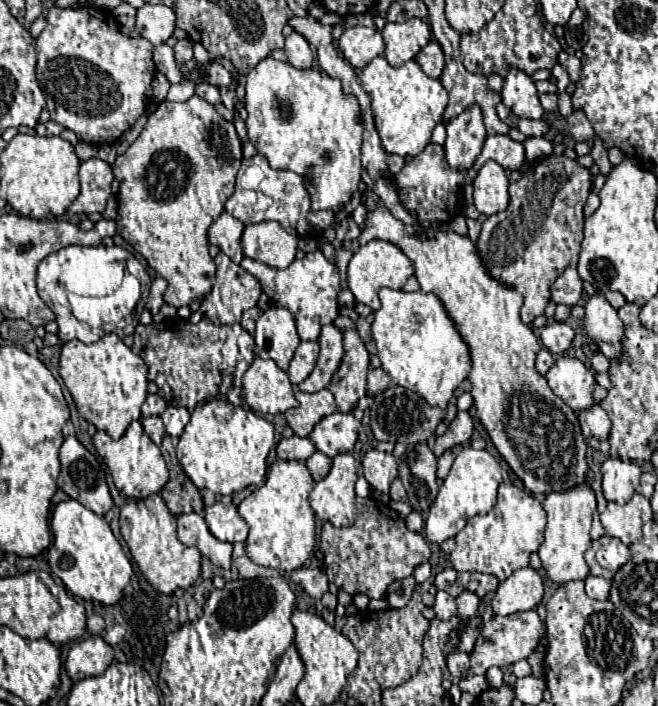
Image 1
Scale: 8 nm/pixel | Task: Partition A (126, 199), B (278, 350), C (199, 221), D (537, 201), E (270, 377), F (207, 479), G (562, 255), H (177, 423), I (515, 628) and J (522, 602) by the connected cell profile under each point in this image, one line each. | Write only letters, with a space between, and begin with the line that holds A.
A C
B
D G
E
F
H
I
J

